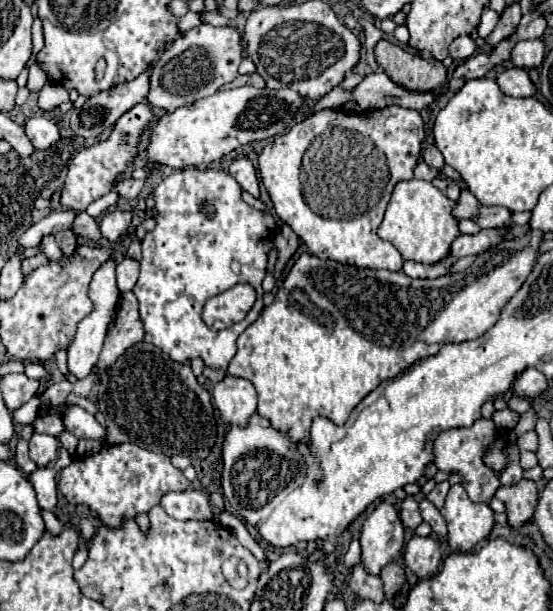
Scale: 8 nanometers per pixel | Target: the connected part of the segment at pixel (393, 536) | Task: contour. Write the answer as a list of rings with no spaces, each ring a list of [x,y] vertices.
[[[380,502],[366,518],[360,534],[362,564],[370,574],[378,574],[382,566],[394,562],[404,546],[404,526],[390,502]]]

